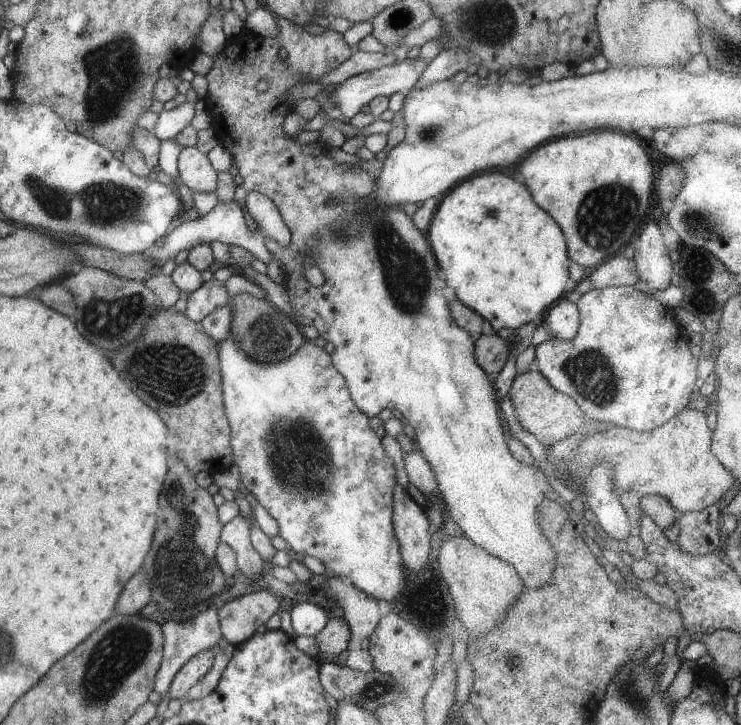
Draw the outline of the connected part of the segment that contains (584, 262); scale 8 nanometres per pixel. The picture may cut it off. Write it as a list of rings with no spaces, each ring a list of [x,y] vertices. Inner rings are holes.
[[[595,129],[559,137],[543,143],[518,164],[531,196],[540,208],[551,214],[566,236],[572,261],[583,268],[600,266],[604,258],[616,254],[642,224],[648,208],[652,206],[654,168],[648,154],[640,146],[637,134],[622,134],[616,129]]]

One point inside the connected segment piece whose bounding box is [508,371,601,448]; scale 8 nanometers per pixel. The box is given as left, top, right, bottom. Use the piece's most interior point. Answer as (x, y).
(551, 416)

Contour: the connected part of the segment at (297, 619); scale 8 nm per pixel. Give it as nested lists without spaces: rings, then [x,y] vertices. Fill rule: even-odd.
[[[308,602],[296,604],[291,610],[292,618],[290,620],[297,635],[316,637],[329,624],[328,614],[314,604]]]

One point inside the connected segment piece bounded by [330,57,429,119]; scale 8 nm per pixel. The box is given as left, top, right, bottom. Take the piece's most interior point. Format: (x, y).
(350, 96)

